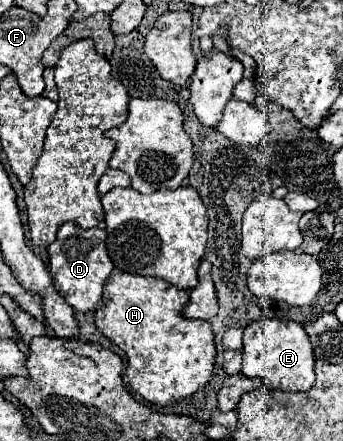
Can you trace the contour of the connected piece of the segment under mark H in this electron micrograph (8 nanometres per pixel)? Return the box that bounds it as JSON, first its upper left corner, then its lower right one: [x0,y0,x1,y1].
[96,272,214,406]

